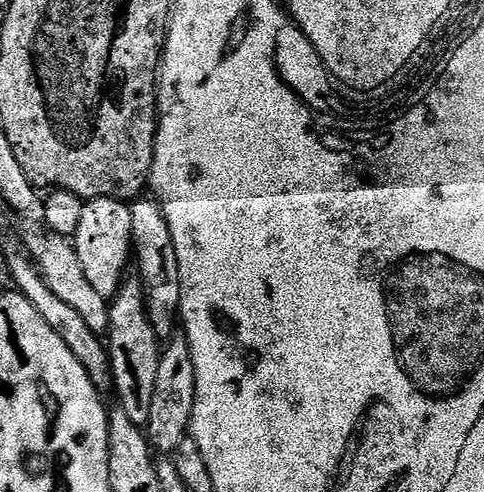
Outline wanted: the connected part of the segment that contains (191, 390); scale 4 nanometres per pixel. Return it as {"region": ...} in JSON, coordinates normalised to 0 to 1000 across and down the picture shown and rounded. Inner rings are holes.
{"region":[[[360,685],[333,707],[326,726],[322,799],[314,799],[314,841],[306,846],[298,870],[302,890],[320,919],[366,917],[372,902],[393,884],[393,858],[403,823],[405,750],[397,742],[393,695],[382,685]]]}

